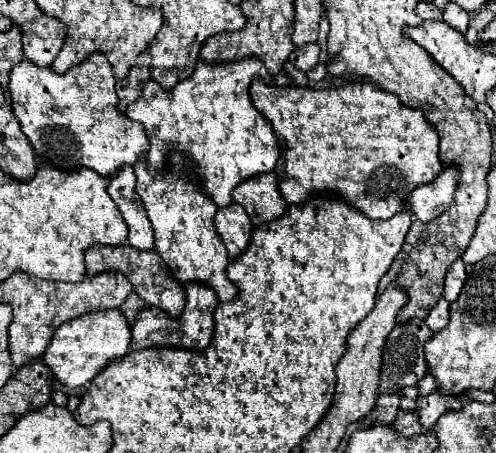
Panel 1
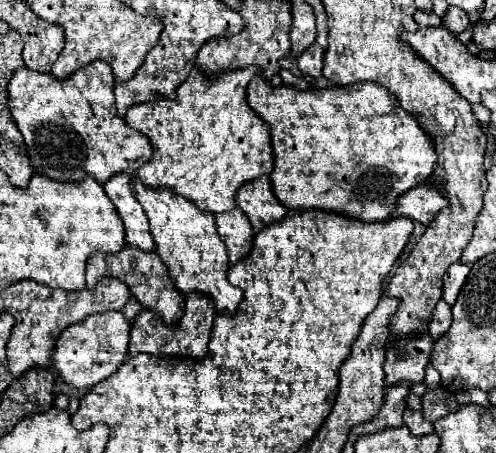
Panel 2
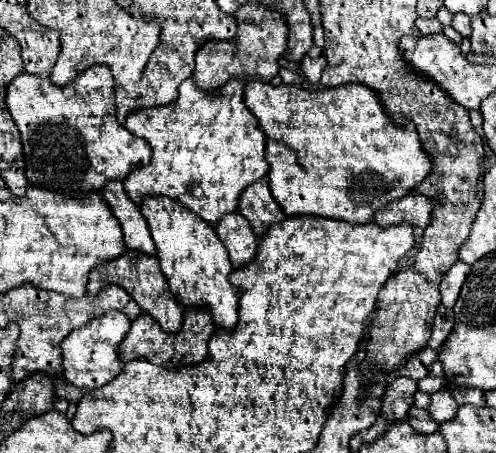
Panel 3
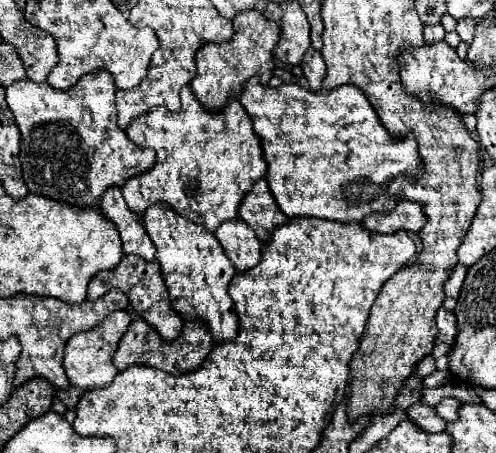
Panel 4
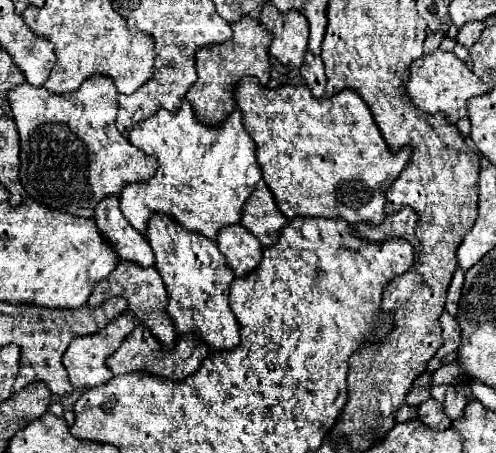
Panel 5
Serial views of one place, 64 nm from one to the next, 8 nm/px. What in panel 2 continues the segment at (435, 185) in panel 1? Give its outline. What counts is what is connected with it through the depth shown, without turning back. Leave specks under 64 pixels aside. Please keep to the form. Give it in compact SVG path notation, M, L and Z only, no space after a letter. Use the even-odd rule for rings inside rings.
M422 184L418 188L412 188L408 194L400 196L396 202L396 212L390 218L408 216L414 222L420 222L422 226L428 226L436 214L448 206L446 196L436 190L434 184Z

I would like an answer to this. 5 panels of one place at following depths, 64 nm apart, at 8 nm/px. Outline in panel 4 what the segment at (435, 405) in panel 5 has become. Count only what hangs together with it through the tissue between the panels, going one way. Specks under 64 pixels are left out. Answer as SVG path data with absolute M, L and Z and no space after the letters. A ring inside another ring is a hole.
M418 402L412 408L408 408L408 416L424 432L444 432L446 430L446 420L440 420L440 416L436 416L434 406L426 406Z

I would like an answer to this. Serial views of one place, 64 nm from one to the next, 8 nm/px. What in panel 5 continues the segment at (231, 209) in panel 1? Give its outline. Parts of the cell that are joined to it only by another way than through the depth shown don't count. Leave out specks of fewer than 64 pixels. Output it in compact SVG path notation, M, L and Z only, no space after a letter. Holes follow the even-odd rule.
M226 226L218 234L218 250L224 254L234 276L248 276L262 260L262 246L244 226Z

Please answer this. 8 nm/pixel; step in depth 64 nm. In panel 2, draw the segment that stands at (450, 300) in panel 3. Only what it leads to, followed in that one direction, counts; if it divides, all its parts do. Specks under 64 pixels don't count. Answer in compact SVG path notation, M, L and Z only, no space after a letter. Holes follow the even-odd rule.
M454 262L448 272L444 274L444 286L442 286L442 298L452 306L456 302L456 296L470 272L470 264L464 264L464 262Z

